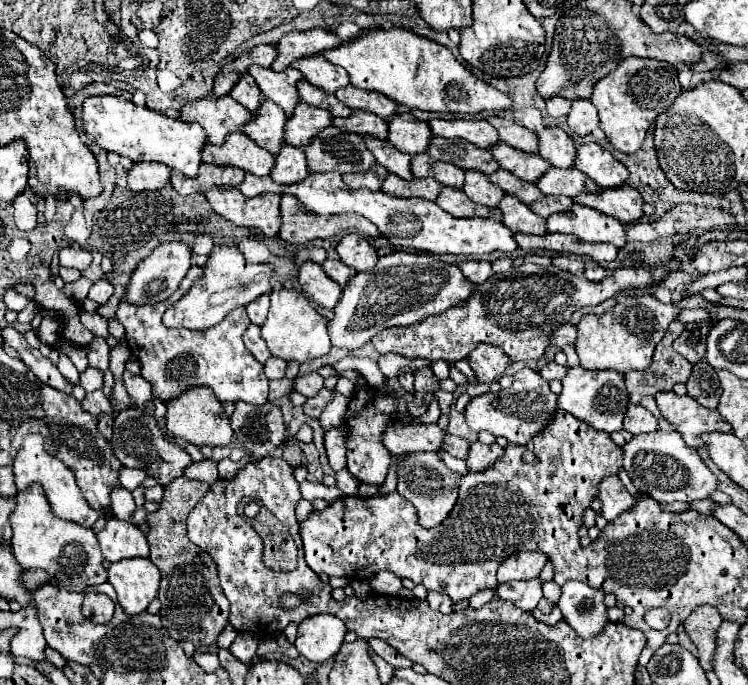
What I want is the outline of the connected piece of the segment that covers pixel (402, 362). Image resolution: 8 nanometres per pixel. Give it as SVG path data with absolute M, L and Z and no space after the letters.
M394 353L380 355L380 359L378 359L378 367L380 367L380 371L384 373L386 379L398 377L398 374L402 369L408 368L417 371L428 366L430 366L430 362L424 361L424 359L408 359L408 357L394 355Z

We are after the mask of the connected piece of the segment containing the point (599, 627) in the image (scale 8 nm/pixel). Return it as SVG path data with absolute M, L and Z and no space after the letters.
M568 581L562 585L562 595L556 605L562 611L564 621L580 639L598 637L610 623L608 607L604 605L604 593L582 581Z

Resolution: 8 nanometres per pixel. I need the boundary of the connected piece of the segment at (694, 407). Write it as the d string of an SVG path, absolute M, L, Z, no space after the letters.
M662 391L656 393L656 403L664 419L668 419L672 425L676 425L678 433L684 435L686 445L690 447L702 447L702 433L708 431L732 431L732 425L728 425L726 419L716 409L706 409L698 405L692 397L684 395L678 397L674 391Z

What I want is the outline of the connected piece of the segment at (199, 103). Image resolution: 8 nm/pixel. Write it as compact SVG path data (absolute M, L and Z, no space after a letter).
M230 95L204 97L186 103L180 109L182 121L196 121L206 131L208 141L222 145L226 133L240 131L252 119L252 113L238 105Z

